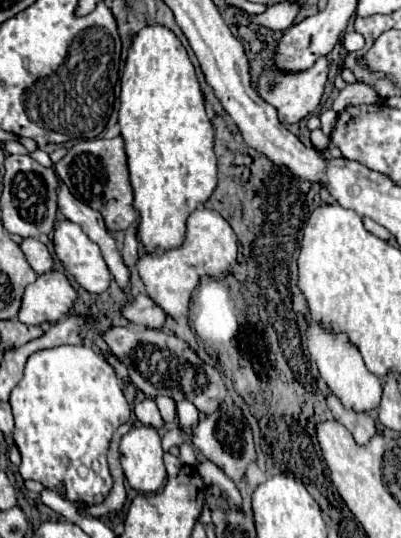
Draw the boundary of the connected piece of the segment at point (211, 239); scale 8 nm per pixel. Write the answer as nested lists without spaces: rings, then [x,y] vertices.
[[[195,209],[187,217],[187,233],[185,241],[177,249],[169,249],[161,255],[143,253],[135,269],[145,283],[147,295],[173,319],[179,319],[181,315],[187,315],[187,305],[191,299],[193,289],[197,287],[199,279],[203,275],[211,277],[223,277],[227,269],[237,259],[237,237],[231,229],[231,225],[213,209]]]

